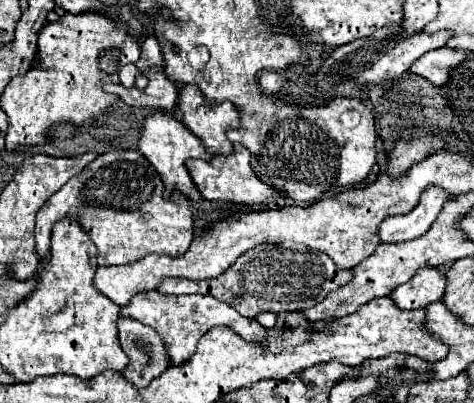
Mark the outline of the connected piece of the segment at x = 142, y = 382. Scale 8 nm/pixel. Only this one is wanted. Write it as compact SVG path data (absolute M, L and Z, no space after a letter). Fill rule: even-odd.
M119 317L117 329L119 343L129 357L129 367L121 375L135 387L147 387L171 365L161 335L129 317Z

